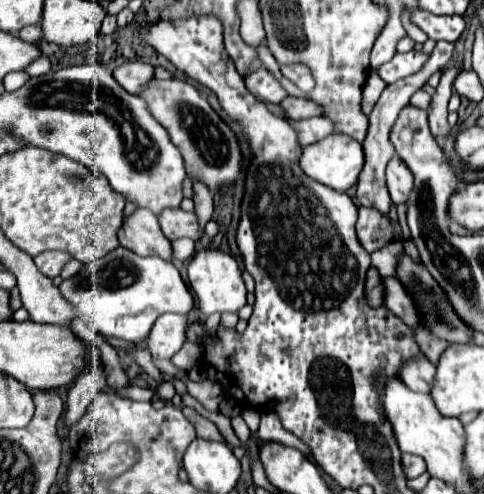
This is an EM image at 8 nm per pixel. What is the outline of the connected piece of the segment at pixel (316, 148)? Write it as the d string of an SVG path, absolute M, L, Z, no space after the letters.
M331 134L311 146L305 146L299 158L301 170L319 184L325 184L337 192L347 192L355 182L363 168L363 148L359 142L351 138L343 138L339 134Z

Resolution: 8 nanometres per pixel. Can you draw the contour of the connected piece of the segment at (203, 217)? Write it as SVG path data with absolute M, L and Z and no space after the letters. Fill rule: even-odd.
M193 180L193 202L195 202L195 214L199 218L199 224L205 226L211 220L213 214L213 192L199 180Z

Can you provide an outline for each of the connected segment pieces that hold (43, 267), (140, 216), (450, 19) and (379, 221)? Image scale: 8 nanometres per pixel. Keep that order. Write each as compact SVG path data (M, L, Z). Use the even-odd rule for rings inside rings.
M43 252L39 256L33 258L35 260L35 266L49 278L55 278L59 276L61 268L65 266L67 262L67 256L65 254L59 254L59 252Z
M135 210L119 230L119 242L123 248L137 256L159 256L165 262L173 262L171 242L161 232L161 226L149 210Z
M415 10L411 20L431 38L431 40L447 40L457 42L461 32L465 30L463 16L435 16L423 10Z
M359 208L359 220L357 220L357 238L361 246L371 254L389 242L393 242L393 226L389 218L383 218L377 210L371 208ZM381 228L383 228L383 240L381 240Z

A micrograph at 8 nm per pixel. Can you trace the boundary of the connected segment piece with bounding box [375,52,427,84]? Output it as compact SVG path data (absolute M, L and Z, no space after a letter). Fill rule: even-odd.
M407 52L407 54L395 54L387 64L375 68L375 72L387 82L393 84L397 80L401 80L403 76L409 76L413 72L417 72L423 64L425 64L427 56L421 52Z

